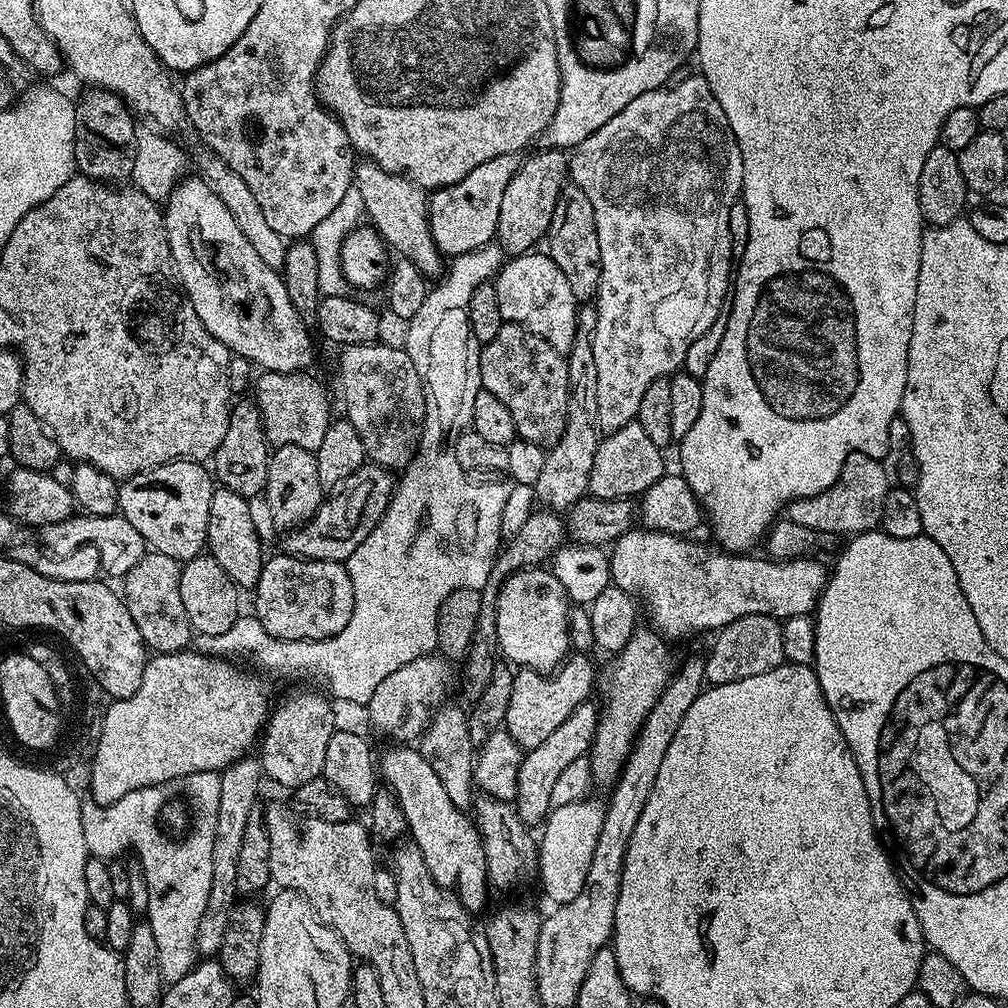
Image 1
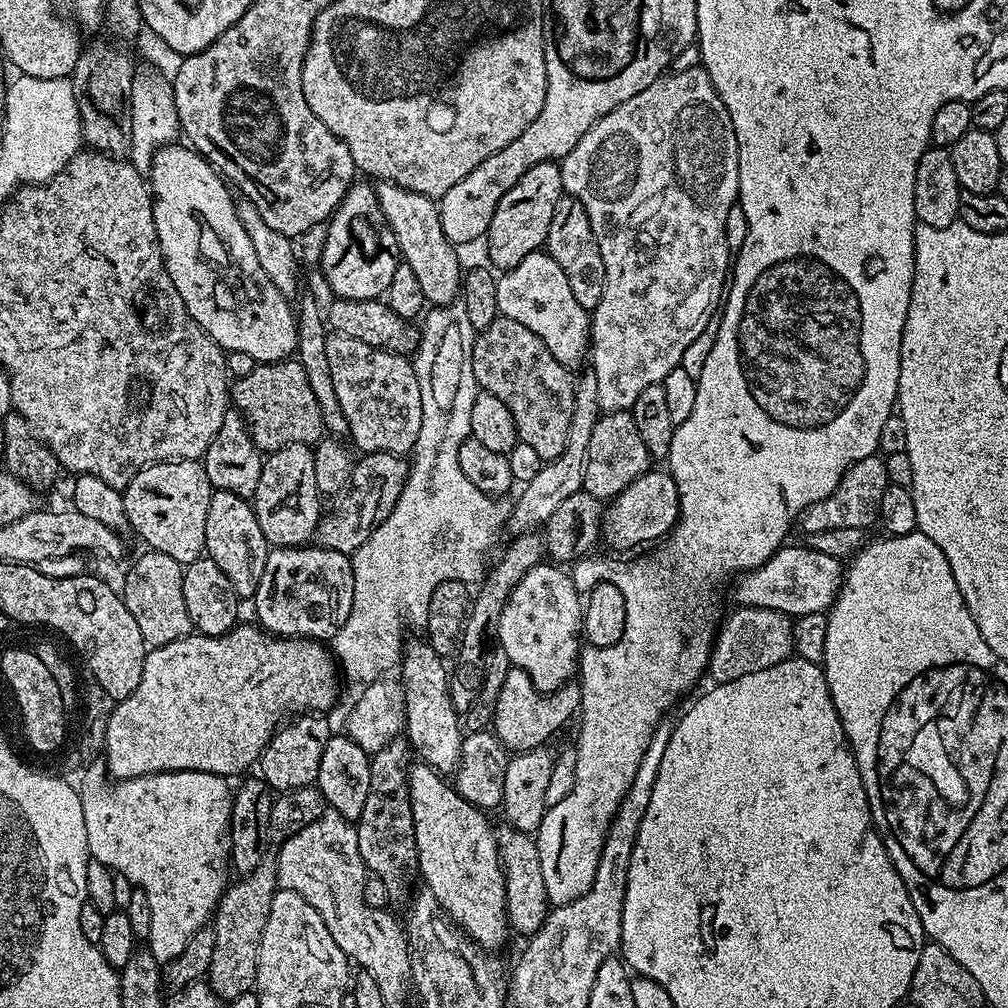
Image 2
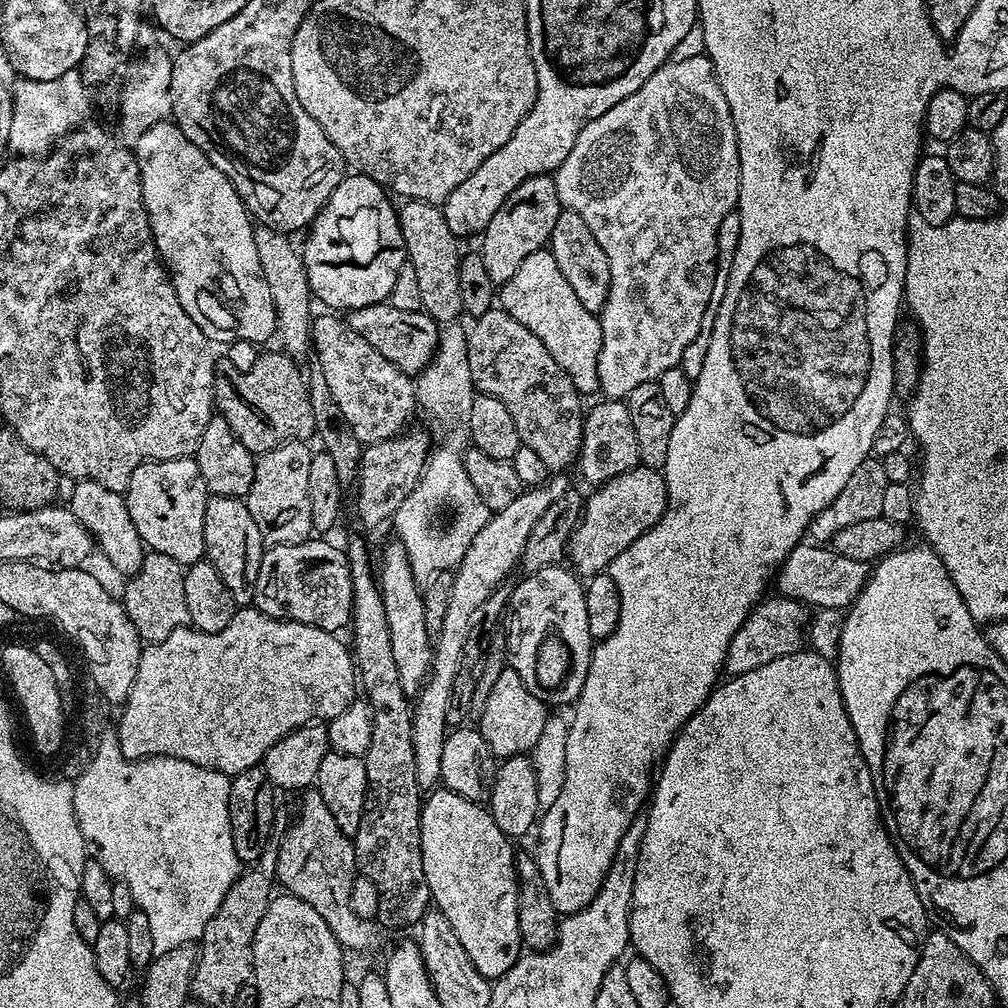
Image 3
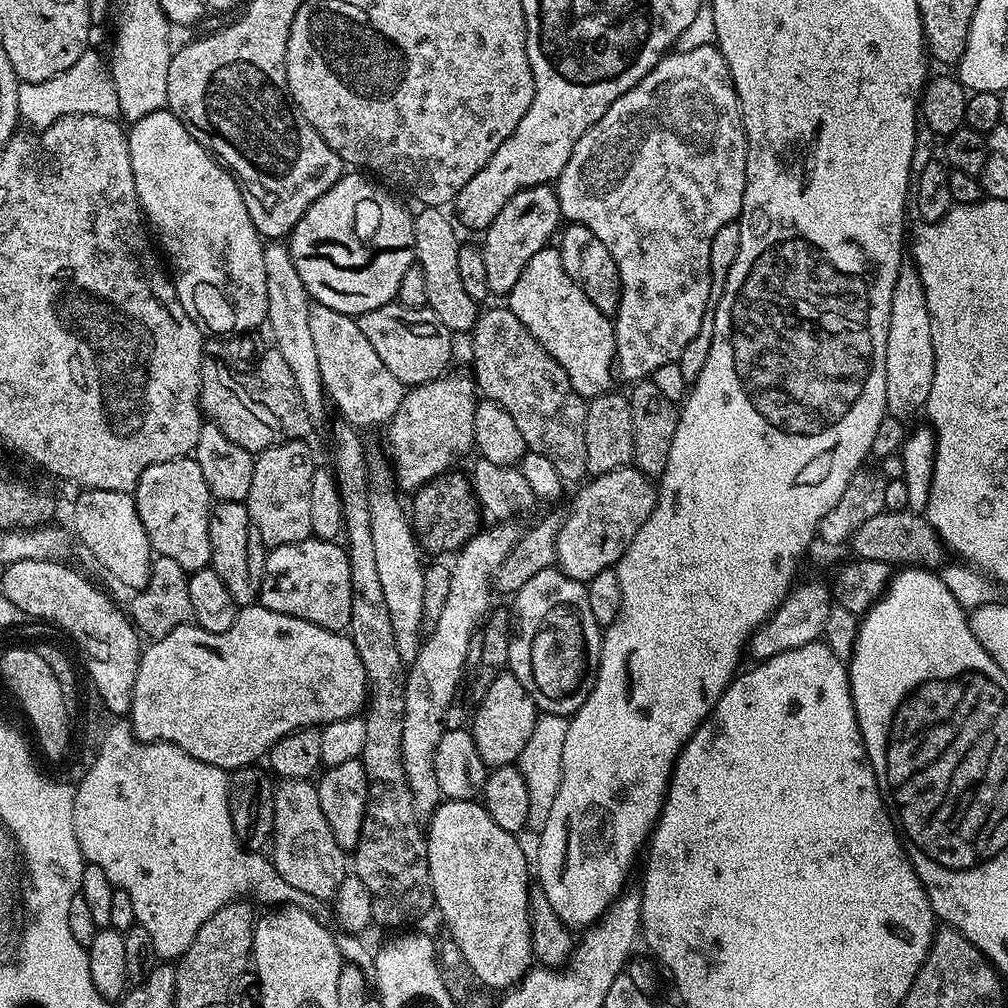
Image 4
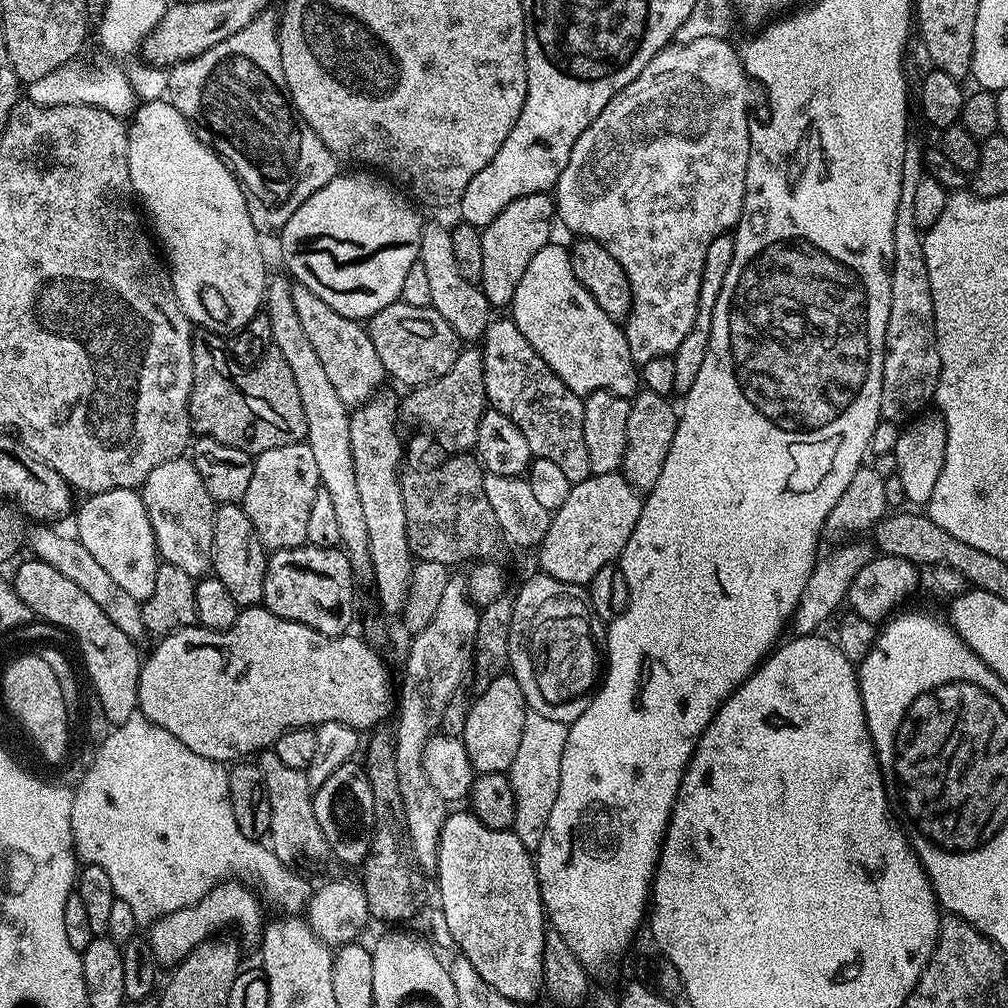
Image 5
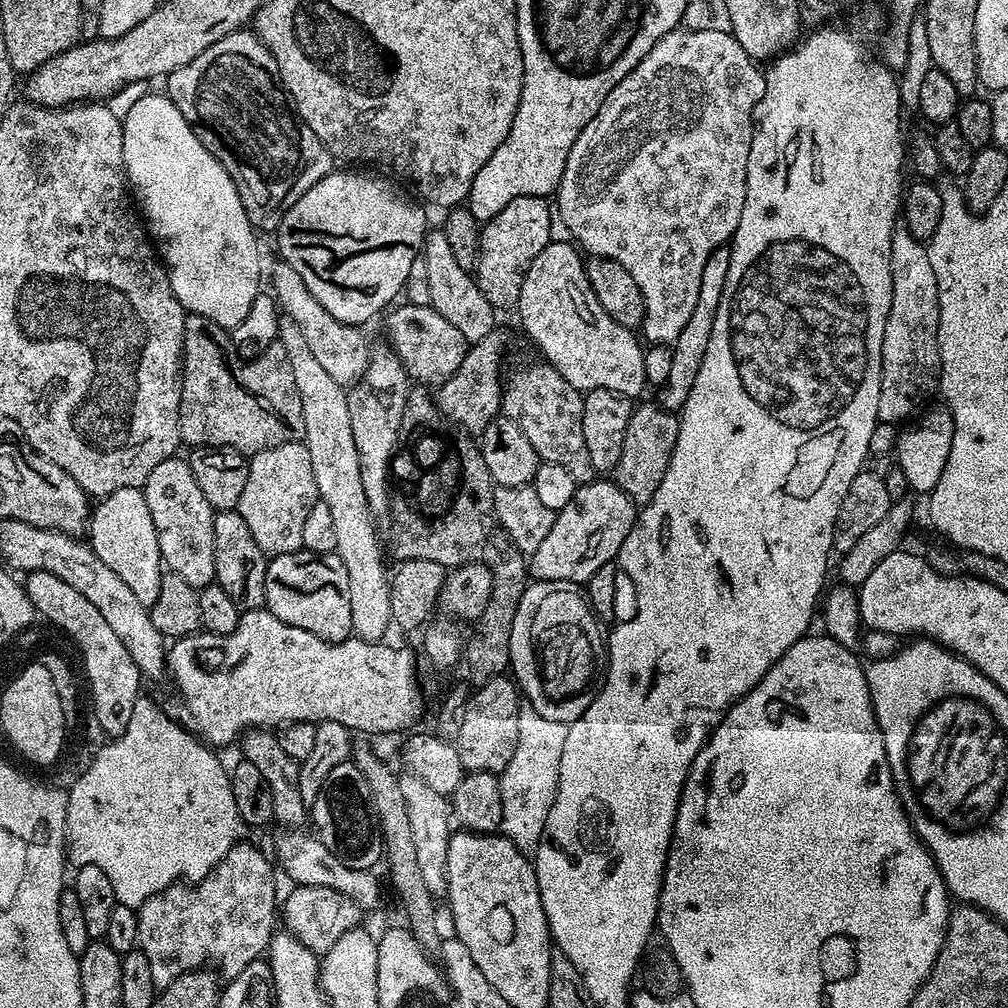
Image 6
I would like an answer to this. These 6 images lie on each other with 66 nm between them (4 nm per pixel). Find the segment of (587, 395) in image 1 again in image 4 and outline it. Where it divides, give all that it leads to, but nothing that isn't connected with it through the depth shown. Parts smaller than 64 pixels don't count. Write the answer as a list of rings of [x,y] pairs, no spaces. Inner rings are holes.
[[[496,522],[491,526],[493,528],[485,527],[483,530],[480,530],[476,533],[475,536],[472,536],[459,551],[455,553],[454,558],[456,561],[451,561],[450,567],[452,569],[452,573],[450,574],[450,591],[446,594],[446,602],[442,605],[442,615],[438,618],[438,626],[434,626],[434,630],[432,632],[427,633],[423,637],[420,649],[418,650],[418,654],[416,657],[411,660],[411,662],[407,665],[407,676],[405,678],[405,718],[403,719],[403,727],[402,727],[402,768],[406,774],[406,781],[409,783],[410,794],[413,795],[413,804],[414,810],[420,818],[431,818],[434,814],[434,810],[436,807],[440,805],[442,802],[442,797],[440,794],[440,787],[438,786],[438,774],[434,774],[434,754],[438,750],[438,742],[442,738],[442,734],[446,731],[444,727],[444,719],[446,718],[446,710],[450,706],[450,702],[453,698],[458,694],[458,689],[456,688],[460,684],[460,675],[464,672],[464,663],[467,662],[468,659],[473,655],[470,650],[470,642],[477,635],[478,629],[481,625],[484,624],[486,617],[490,612],[490,605],[488,606],[488,595],[493,595],[494,592],[494,577],[496,571],[503,566],[504,559],[508,554],[510,554],[510,550],[516,544],[516,541],[520,539],[522,532],[521,529],[515,528],[515,523],[512,522]]]

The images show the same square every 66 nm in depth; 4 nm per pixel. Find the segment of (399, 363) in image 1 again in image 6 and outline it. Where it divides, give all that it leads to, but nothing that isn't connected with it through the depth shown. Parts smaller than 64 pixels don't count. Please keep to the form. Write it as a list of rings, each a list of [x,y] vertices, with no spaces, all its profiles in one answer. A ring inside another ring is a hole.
[[[276,262],[273,266],[270,292],[276,297],[281,313],[292,320],[294,326],[298,326],[298,330],[302,330],[310,351],[314,353],[318,363],[326,369],[326,374],[330,374],[334,382],[345,386],[357,384],[364,376],[370,355],[368,340],[360,333],[363,331],[357,325],[334,318],[334,314],[330,314],[330,310],[326,310],[326,306],[322,306],[322,302],[318,302],[318,298],[314,298],[310,290],[306,290],[306,282],[302,282],[298,270],[294,270],[286,263]]]

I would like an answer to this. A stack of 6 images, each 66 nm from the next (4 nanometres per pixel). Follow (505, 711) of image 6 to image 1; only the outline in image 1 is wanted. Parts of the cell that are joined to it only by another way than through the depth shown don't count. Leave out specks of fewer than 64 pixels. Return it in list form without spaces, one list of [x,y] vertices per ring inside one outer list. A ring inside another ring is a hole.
[[[572,654],[556,669],[554,674],[535,672],[532,668],[520,668],[513,675],[510,690],[510,706],[506,706],[506,718],[503,727],[514,738],[514,742],[527,750],[546,742],[578,705],[585,703],[592,692],[592,683],[596,680],[596,672],[592,669],[589,657],[584,654]]]

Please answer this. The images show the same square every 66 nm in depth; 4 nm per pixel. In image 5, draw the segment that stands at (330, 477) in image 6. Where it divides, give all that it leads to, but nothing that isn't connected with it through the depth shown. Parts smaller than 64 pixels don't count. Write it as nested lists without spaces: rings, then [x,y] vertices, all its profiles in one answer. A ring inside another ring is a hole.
[[[273,275],[266,289],[266,315],[270,318],[272,347],[279,350],[282,358],[286,358],[286,366],[290,366],[290,371],[294,374],[294,382],[302,398],[302,410],[306,414],[306,442],[318,461],[320,487],[323,492],[330,494],[338,526],[342,526],[339,547],[347,554],[353,573],[357,577],[367,577],[372,570],[370,537],[366,534],[358,482],[354,478],[354,458],[350,454],[350,409],[342,402],[342,398],[338,398],[314,346],[310,346],[310,338],[306,338],[306,330],[302,330],[302,321],[294,310],[292,284],[289,277],[284,276]]]

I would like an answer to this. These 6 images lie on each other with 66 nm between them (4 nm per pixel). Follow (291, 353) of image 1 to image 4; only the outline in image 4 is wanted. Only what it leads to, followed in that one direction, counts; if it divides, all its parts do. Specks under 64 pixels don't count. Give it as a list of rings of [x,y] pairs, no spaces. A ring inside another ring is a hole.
[[[161,110],[146,114],[127,129],[130,166],[134,166],[134,186],[147,223],[158,237],[167,263],[176,267],[174,283],[182,310],[205,333],[227,338],[238,332],[252,332],[268,318],[266,265],[262,263],[264,244],[246,210],[244,193],[235,176],[188,131],[174,113]]]

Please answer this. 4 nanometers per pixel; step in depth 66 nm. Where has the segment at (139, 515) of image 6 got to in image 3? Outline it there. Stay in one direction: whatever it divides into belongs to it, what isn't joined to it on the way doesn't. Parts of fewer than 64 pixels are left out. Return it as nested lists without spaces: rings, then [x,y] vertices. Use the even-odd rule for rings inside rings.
[[[77,480],[71,487],[70,509],[74,518],[82,522],[82,526],[86,526],[98,552],[112,563],[114,571],[121,572],[121,577],[124,578],[133,576],[142,566],[146,545],[138,534],[134,522],[130,522],[130,510],[126,506],[123,495],[114,490],[106,490],[106,486],[93,480]]]

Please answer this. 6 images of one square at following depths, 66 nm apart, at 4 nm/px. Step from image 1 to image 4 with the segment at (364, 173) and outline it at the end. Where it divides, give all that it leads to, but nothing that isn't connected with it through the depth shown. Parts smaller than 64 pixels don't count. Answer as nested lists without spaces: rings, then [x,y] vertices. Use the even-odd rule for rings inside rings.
[[[424,206],[419,210],[412,221],[412,242],[415,263],[422,266],[422,275],[426,277],[428,307],[453,334],[471,333],[478,315],[478,301],[466,294],[458,274],[458,250],[462,240],[456,237],[453,221],[448,221],[441,209]]]

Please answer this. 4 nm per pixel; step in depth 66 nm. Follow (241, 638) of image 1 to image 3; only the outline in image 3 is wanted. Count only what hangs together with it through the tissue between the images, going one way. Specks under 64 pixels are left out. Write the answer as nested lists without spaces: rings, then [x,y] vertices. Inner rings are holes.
[[[453,322],[440,333],[440,341],[432,360],[415,377],[416,398],[419,411],[432,419],[430,440],[434,447],[420,473],[418,486],[410,490],[402,502],[391,527],[396,527],[395,539],[403,544],[408,562],[417,580],[427,582],[439,572],[452,572],[460,567],[466,550],[474,542],[474,534],[486,526],[490,515],[486,502],[478,498],[470,478],[466,478],[462,453],[469,447],[468,419],[474,389],[468,361],[468,333],[459,323]],[[445,508],[452,515],[449,524],[435,524],[432,515]]]

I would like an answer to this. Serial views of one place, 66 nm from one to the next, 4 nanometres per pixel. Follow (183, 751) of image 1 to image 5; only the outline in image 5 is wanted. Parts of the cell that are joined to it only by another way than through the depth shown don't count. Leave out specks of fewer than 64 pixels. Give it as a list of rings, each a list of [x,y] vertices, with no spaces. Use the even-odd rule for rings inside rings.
[[[257,606],[243,609],[240,617],[234,622],[234,626],[227,628],[225,632],[215,632],[203,626],[193,626],[191,628],[180,628],[176,632],[163,637],[160,644],[152,653],[147,653],[146,659],[140,665],[140,681],[138,682],[138,710],[144,715],[148,724],[162,726],[178,742],[182,742],[194,754],[202,754],[202,758],[219,760],[221,762],[240,762],[253,752],[259,753],[261,750],[268,750],[273,747],[283,732],[290,728],[312,728],[322,722],[342,722],[346,726],[357,730],[364,728],[375,729],[384,719],[391,717],[394,712],[394,680],[388,677],[388,668],[384,665],[384,660],[375,652],[373,645],[367,639],[345,634],[342,636],[327,636],[318,634],[305,624],[290,622],[286,618],[278,618],[268,608]]]

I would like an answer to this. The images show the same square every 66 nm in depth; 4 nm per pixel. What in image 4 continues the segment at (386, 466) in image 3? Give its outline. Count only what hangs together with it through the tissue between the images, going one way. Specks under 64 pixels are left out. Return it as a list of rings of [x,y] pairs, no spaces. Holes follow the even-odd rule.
[[[446,374],[438,380],[409,387],[405,391],[402,406],[398,406],[394,418],[386,425],[388,452],[392,455],[392,468],[396,471],[394,484],[401,493],[415,493],[429,481],[444,476],[459,456],[473,451],[477,403],[476,381],[468,374]]]

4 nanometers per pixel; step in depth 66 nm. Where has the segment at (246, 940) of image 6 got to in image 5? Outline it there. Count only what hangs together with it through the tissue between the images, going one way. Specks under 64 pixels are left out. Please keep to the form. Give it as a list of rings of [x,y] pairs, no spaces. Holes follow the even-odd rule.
[[[225,882],[210,890],[196,904],[171,912],[151,925],[150,934],[146,939],[152,946],[152,953],[156,955],[157,965],[175,966],[196,949],[204,940],[211,940],[223,928],[237,928],[246,939],[259,941],[266,923],[266,916],[262,911],[262,901],[255,891],[244,882]]]

